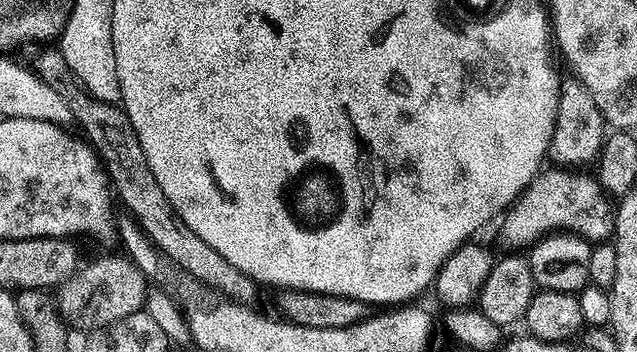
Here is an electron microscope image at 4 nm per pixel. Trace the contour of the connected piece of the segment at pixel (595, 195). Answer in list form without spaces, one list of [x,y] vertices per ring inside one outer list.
[[[552,170],[556,172],[548,172],[545,171],[543,174],[537,175],[536,179],[532,181],[531,184],[525,188],[524,193],[522,193],[519,198],[517,198],[515,204],[511,205],[503,213],[502,221],[504,220],[504,225],[501,226],[500,232],[504,235],[504,240],[506,243],[509,244],[509,249],[512,250],[524,250],[527,249],[529,246],[536,243],[537,240],[543,239],[544,236],[547,234],[553,233],[555,230],[569,230],[570,232],[580,235],[584,237],[585,240],[589,242],[604,242],[609,239],[613,235],[614,232],[614,208],[613,205],[609,202],[609,199],[606,197],[604,190],[602,190],[599,181],[596,178],[593,178],[591,175],[588,176],[580,176],[578,174],[566,171],[566,170]]]

